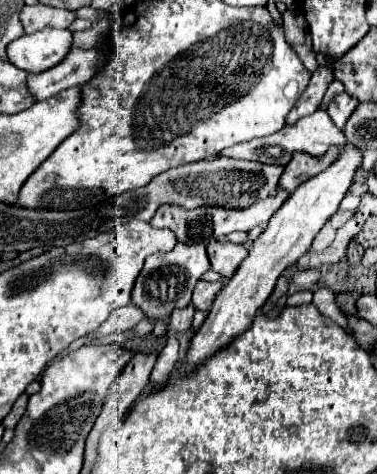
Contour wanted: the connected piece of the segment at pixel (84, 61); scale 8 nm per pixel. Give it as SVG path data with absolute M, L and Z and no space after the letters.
M70 49L58 67L44 73L28 73L26 87L34 101L46 101L64 89L90 81L96 75L96 71L90 71L90 63L94 63L94 49Z

